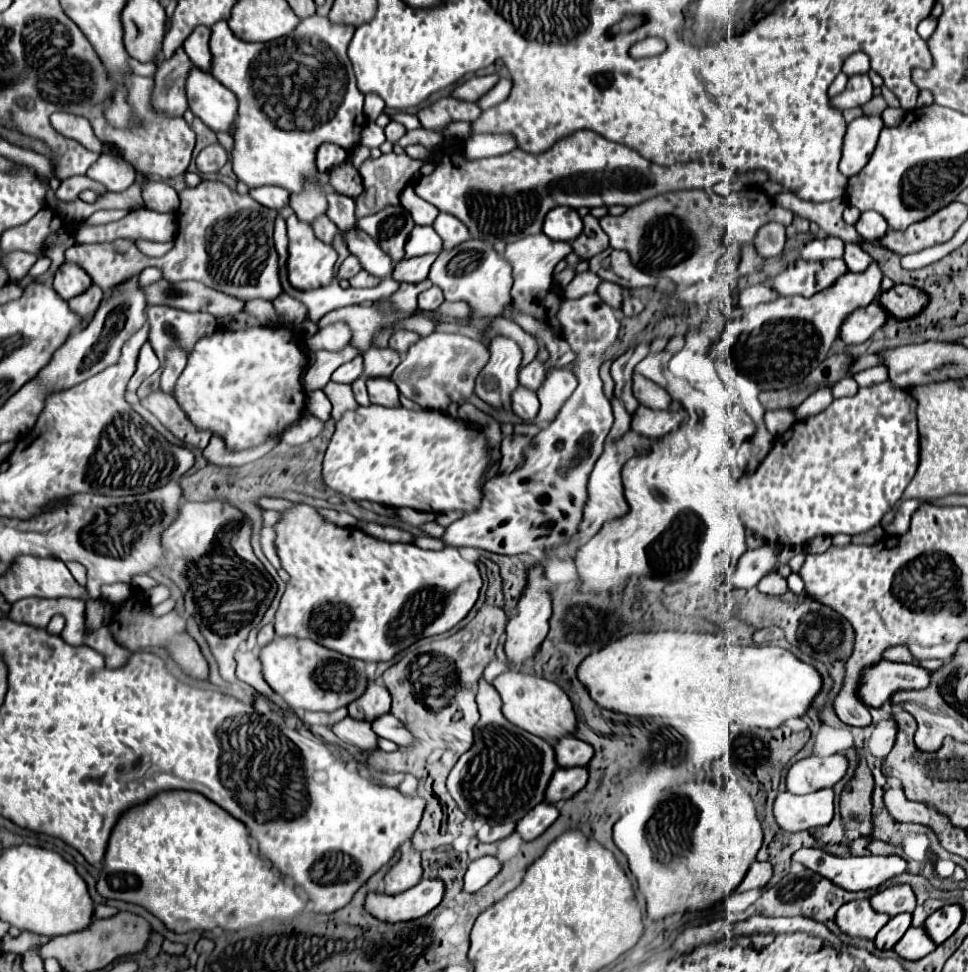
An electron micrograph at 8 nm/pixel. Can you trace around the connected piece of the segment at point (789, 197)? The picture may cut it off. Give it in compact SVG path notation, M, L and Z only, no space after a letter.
M780 193L774 199L778 205L790 209L792 213L814 221L820 225L822 231L826 231L828 235L840 237L842 241L852 241L852 243L864 243L864 239L856 233L854 225L848 225L842 219L842 211L846 209L846 201L844 199L834 199L834 201L824 201L824 203L810 203L810 201L802 201L792 193Z

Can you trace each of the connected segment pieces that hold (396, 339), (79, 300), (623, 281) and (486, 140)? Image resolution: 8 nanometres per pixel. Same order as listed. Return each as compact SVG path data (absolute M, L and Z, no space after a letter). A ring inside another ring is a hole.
M396 331L394 335L392 335L392 339L390 339L390 347L394 349L394 351L398 351L400 355L404 355L406 351L408 351L408 347L414 343L414 341L418 341L420 337L416 335L416 333L412 333L412 331Z
M92 283L84 293L70 299L68 305L78 315L92 315L96 311L96 307L100 305L100 301L102 301L102 289L96 283Z
M604 249L602 253L588 259L590 271L594 271L600 279L612 281L620 287L646 287L646 285L658 285L656 277L650 277L642 271L638 271L632 263L626 251L618 249ZM604 263L604 265L602 265Z
M470 135L464 141L464 157L468 161L504 155L512 149L516 149L516 143L510 135Z

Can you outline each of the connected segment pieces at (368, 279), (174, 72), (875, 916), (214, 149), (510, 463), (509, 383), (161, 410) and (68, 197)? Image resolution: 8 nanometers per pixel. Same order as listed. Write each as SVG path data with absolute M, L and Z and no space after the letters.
M362 269L358 275L354 275L354 277L350 279L350 285L352 285L352 287L376 287L380 281L382 281L382 279L374 277L374 275L370 275L368 271Z
M178 49L172 59L162 61L154 73L154 87L152 87L152 99L150 105L154 111L162 111L170 117L182 117L188 109L186 103L186 71L192 67L188 55Z
M868 899L850 901L842 905L836 913L836 925L848 937L874 939L876 933L888 923L888 915L872 911Z
M212 143L204 147L196 157L196 165L200 173L218 173L226 161L228 161L228 151L220 143Z
M510 437L510 439L502 439L502 461L500 461L500 473L510 473L514 471L520 463L522 463L522 449L526 447L526 443L530 441L530 437Z
M506 337L490 341L490 361L476 379L476 395L492 409L510 411L510 395L518 387L520 347Z
M152 391L146 399L142 399L142 405L152 411L166 429L170 429L178 439L192 447L204 449L212 437L210 431L202 431L194 427L194 423L186 417L186 413L180 409L174 397L164 395L162 391Z
M84 175L84 177L68 177L68 179L64 179L64 181L60 183L56 195L58 195L61 200L68 202L78 198L78 195L82 193L82 191L86 191L86 189L92 189L96 195L108 193L106 187L102 187L100 183L96 183L96 181L92 181L92 179L88 179L88 177Z

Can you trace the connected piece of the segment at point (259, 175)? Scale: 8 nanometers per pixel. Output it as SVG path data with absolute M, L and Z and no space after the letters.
M306 17L298 27L280 39L270 43L246 43L230 31L228 23L216 23L210 35L210 53L212 65L210 75L230 89L238 99L238 111L234 119L234 149L232 149L232 167L240 181L248 187L260 185L278 185L290 193L302 189L306 177L314 177L318 171L314 167L314 151L322 143L334 143L342 149L354 149L360 143L354 133L354 121L358 117L358 135L366 123L362 105L364 95L356 87L356 77L352 63L348 59L348 45L354 37L352 25L330 25L326 17Z

